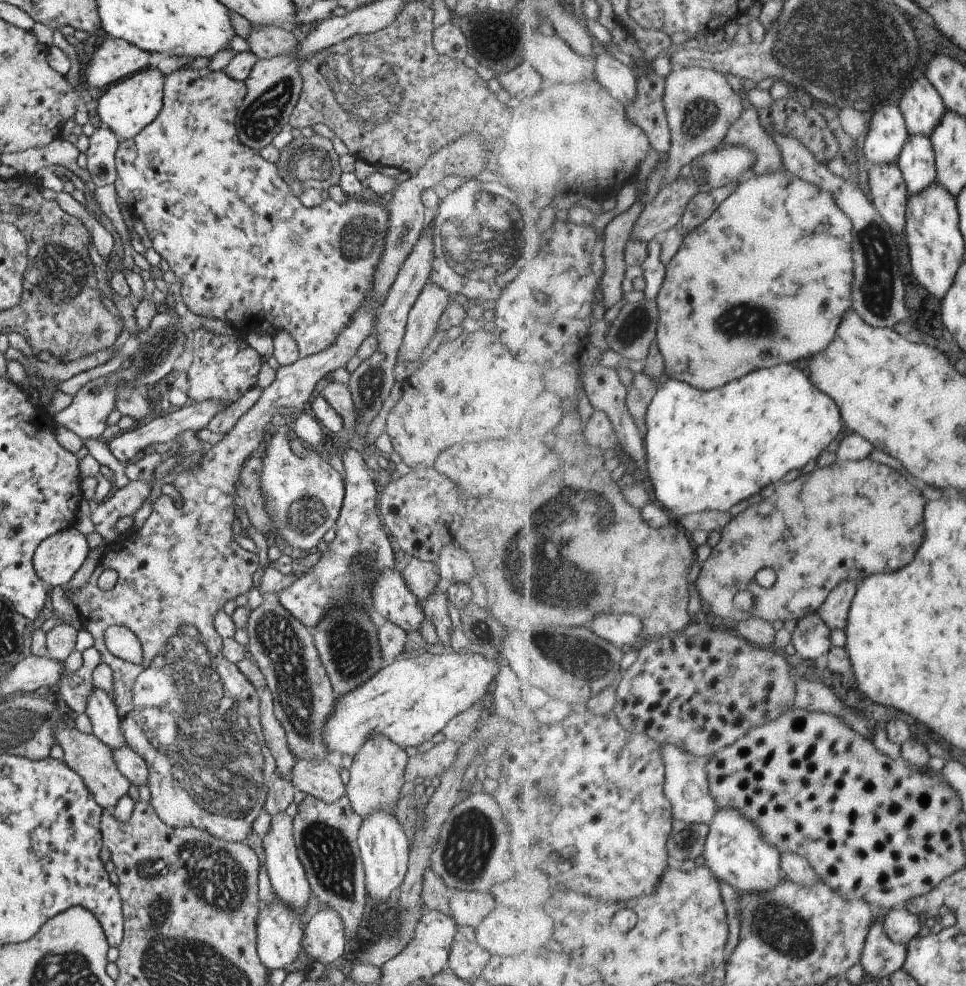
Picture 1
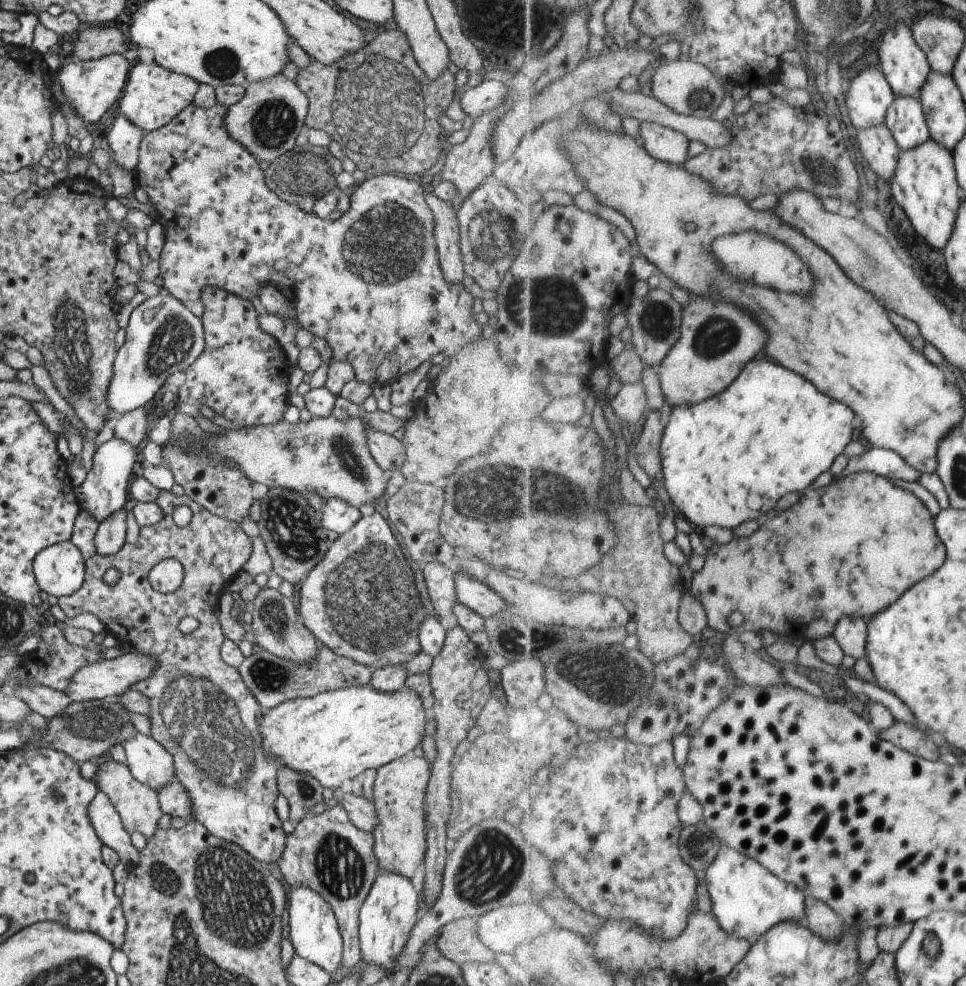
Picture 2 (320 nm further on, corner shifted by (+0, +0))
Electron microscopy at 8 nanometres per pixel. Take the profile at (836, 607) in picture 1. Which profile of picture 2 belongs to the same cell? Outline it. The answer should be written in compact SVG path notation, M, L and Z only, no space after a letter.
M843 617L837 624L833 636L844 654L856 660L867 657L869 622L863 617Z

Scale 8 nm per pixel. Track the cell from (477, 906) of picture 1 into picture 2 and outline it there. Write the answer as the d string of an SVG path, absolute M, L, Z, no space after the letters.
M539 903L507 906L480 914L477 920L479 940L493 952L511 952L525 940L537 940L553 926Z

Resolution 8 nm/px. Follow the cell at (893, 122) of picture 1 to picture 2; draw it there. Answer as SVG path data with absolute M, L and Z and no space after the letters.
M865 67L850 82L850 89L846 91L848 114L856 129L866 129L886 122L896 94L879 67Z

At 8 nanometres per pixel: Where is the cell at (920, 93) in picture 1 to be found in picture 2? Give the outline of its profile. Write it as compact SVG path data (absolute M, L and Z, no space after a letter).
M905 21L893 23L879 37L878 53L882 71L886 74L896 95L919 96L933 70L927 53L914 37L913 27Z

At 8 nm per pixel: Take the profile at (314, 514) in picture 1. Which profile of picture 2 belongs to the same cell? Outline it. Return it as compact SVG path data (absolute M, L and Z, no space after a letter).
M331 497L324 499L325 506L321 512L321 526L329 532L343 534L347 532L360 518L359 511L355 507L350 507L342 500Z

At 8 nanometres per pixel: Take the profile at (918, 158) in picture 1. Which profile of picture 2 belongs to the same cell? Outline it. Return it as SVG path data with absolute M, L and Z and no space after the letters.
M896 95L885 124L903 151L914 149L931 138L926 111L919 96Z

